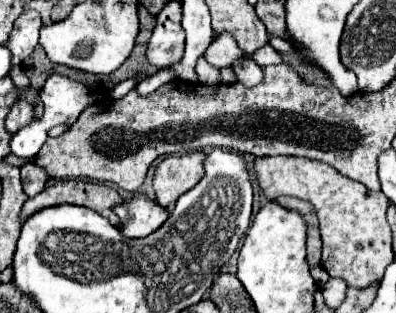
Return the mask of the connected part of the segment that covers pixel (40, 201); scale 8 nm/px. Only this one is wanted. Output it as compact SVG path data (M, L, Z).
M56 180L52 184L48 184L38 196L28 198L22 206L22 222L26 222L26 218L30 218L30 214L36 214L42 208L48 206L58 206L58 204L76 204L76 206L86 206L98 214L102 214L104 218L108 218L110 224L120 226L120 218L112 212L114 206L122 204L122 196L102 184L102 182L84 182L84 180Z

